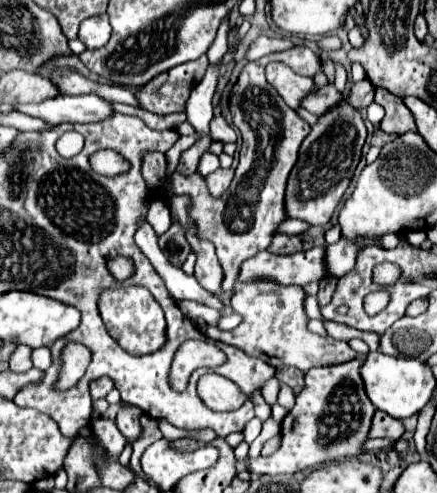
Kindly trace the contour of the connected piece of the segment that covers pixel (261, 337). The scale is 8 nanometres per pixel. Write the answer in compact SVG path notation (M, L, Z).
M259 281L249 285L239 283L235 285L233 291L235 293L231 297L231 307L235 313L243 315L243 323L233 331L207 331L211 339L241 347L245 353L253 357L261 357L265 363L273 365L275 369L291 365L301 369L303 373L307 373L311 367L347 363L349 359L357 357L357 353L345 341L321 337L307 331L305 327L307 315L303 311L303 299L305 299L303 287L299 285L281 287L269 281Z

